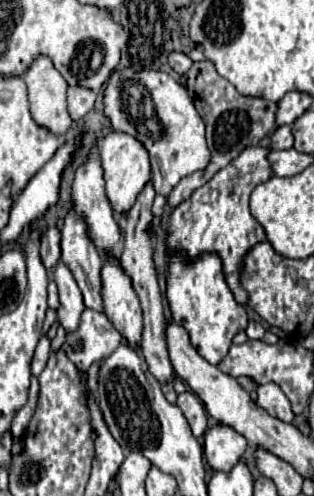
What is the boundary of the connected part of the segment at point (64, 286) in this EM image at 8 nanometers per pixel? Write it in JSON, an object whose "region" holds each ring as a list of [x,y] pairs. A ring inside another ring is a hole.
{"region":[[[61,261],[53,271],[53,279],[59,287],[59,301],[61,301],[57,309],[59,323],[65,327],[65,331],[75,331],[79,325],[79,315],[85,309],[85,305],[81,303],[81,289],[77,287],[77,281],[73,279],[69,267],[65,267],[65,263]]]}

